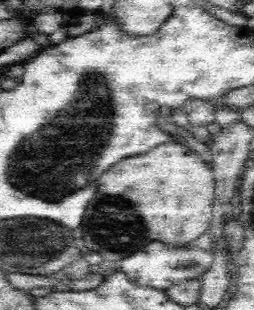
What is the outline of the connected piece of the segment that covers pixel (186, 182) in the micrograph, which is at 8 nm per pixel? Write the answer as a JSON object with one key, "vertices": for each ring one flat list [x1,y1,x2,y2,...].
{"vertices":[[165,143,139,157,129,157,125,163,113,165,101,175,98,182,97,197,89,202,81,229,91,251,109,253,101,255,103,259,120,262,151,241,163,241,167,245,181,247,196,240,209,227,215,189,213,171,193,151,187,151,179,143]]}

